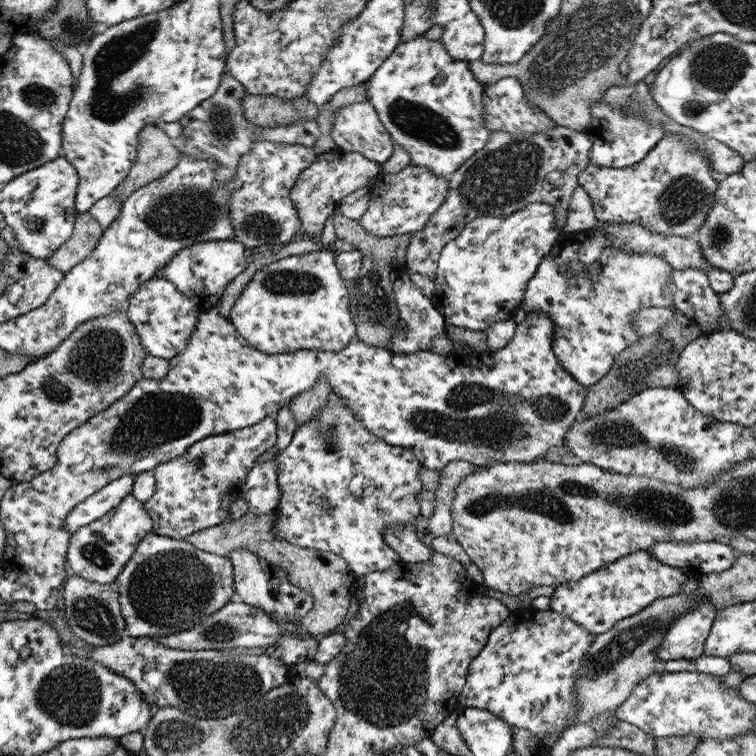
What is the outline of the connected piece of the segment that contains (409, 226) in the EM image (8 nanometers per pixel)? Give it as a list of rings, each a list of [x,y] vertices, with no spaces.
[[[410,164],[399,174],[381,174],[369,190],[366,212],[359,218],[359,224],[369,234],[378,237],[414,234],[426,227],[438,207],[447,198],[447,179],[432,175],[425,167]]]

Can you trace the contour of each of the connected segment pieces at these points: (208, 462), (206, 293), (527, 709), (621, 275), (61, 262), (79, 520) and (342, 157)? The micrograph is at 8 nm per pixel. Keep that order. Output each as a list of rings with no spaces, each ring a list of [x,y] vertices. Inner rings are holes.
[[[268,416],[248,428],[205,437],[183,455],[157,464],[153,469],[156,492],[144,503],[153,520],[151,532],[182,540],[194,531],[222,524],[229,518],[230,504],[241,497],[242,485],[256,458],[277,443],[277,432],[275,416]]]
[[[210,240],[180,249],[168,264],[162,268],[161,275],[172,281],[183,296],[197,304],[199,312],[219,306],[222,294],[229,282],[247,267],[244,244],[232,240]]]
[[[534,606],[512,611],[500,626],[496,626],[488,636],[487,644],[476,656],[466,676],[466,683],[458,697],[459,709],[478,708],[505,720],[510,726],[528,729],[539,740],[552,736],[556,731],[574,724],[579,712],[575,702],[574,682],[581,668],[581,661],[592,645],[596,634],[588,632],[567,616],[555,610],[540,610]]]
[[[589,229],[581,231],[580,233],[566,233],[564,236],[560,236],[554,246],[552,246],[552,250],[548,252],[548,256],[543,257],[542,262],[536,270],[536,274],[529,280],[525,290],[522,308],[526,311],[526,317],[538,311],[544,311],[544,313],[552,319],[552,323],[556,323],[556,328],[554,328],[554,340],[552,340],[552,349],[554,349],[554,352],[556,353],[560,365],[562,365],[568,373],[572,374],[572,377],[574,377],[576,381],[583,384],[585,387],[589,387],[596,384],[603,376],[606,376],[610,368],[612,368],[615,358],[641,338],[640,334],[632,328],[634,319],[636,319],[636,313],[638,313],[640,309],[669,308],[672,306],[673,297],[670,290],[668,290],[668,287],[670,287],[668,286],[668,279],[672,277],[670,276],[672,271],[674,271],[672,266],[670,266],[666,260],[662,260],[660,256],[652,256],[652,254],[648,254],[648,252],[644,252],[644,254],[634,254],[634,252],[632,252],[632,254],[630,254],[630,252],[626,252],[626,250],[612,248],[612,246],[610,246],[610,241],[606,241],[603,238],[603,235],[597,231]]]
[[[89,211],[77,215],[73,234],[50,256],[52,268],[66,274],[76,264],[88,258],[103,235],[103,230],[95,219]]]
[[[136,475],[121,476],[100,489],[96,494],[92,494],[76,508],[72,508],[66,516],[64,530],[70,532],[70,536],[72,536],[80,527],[86,526],[93,520],[98,520],[100,516],[104,516],[106,512],[110,512],[111,508],[120,504],[120,500],[124,500],[124,496],[133,494],[134,480],[136,480]]]
[[[341,147],[317,155],[314,162],[297,177],[289,193],[289,200],[298,210],[301,227],[310,235],[322,232],[328,218],[341,201],[346,196],[366,187],[375,180],[377,173],[381,173],[381,168],[366,156],[356,152],[346,152]]]

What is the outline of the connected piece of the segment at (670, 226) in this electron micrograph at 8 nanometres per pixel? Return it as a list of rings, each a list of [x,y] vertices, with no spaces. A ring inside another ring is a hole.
[[[666,134],[640,163],[627,168],[590,164],[577,182],[592,198],[598,223],[640,224],[662,236],[691,238],[708,216],[717,190],[718,176],[709,168],[707,158],[696,140]]]

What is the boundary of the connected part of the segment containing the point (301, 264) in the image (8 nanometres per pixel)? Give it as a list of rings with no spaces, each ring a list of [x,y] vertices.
[[[323,248],[300,255],[291,255],[257,269],[246,284],[236,304],[230,308],[229,322],[258,352],[286,354],[302,349],[340,352],[356,337],[356,324],[350,314],[348,287],[335,263],[335,253]]]

